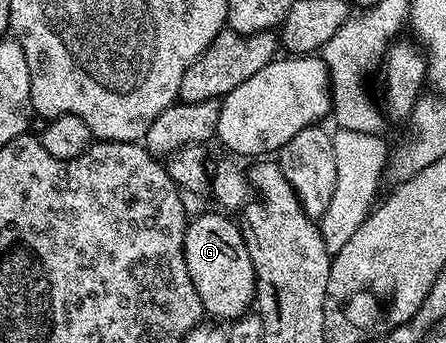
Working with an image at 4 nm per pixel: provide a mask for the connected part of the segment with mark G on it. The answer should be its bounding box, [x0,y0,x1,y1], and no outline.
[184,213,256,321]

